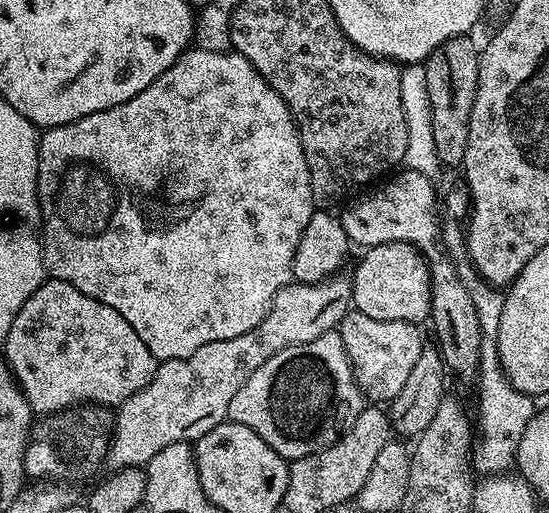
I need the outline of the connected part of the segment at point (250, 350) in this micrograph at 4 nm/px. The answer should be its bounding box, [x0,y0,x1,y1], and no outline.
[107,274,352,469]

